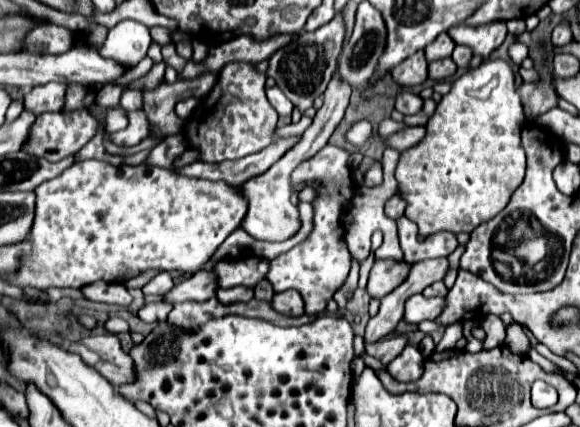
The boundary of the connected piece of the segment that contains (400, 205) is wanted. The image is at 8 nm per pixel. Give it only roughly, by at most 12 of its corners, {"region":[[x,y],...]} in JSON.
{"region":[[399,192],[387,200],[385,212],[393,220],[405,214]]}

